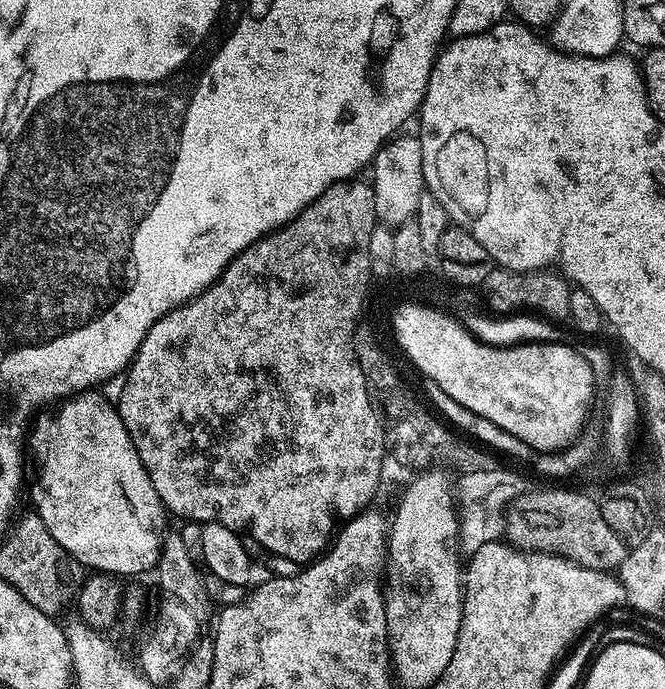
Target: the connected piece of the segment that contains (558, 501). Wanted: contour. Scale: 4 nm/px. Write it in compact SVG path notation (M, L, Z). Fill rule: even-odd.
M544 488L541 492L517 495L506 508L504 530L507 543L519 551L545 552L599 572L619 569L630 551L623 538L606 526L595 499L564 488Z

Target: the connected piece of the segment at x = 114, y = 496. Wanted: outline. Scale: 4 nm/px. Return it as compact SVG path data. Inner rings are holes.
M89 390L63 401L59 408L60 413L40 432L40 473L36 476L36 486L32 490L35 515L40 516L42 522L46 522L46 530L54 534L54 542L58 542L58 546L62 546L62 550L69 552L85 569L111 574L117 578L140 576L143 572L151 573L160 560L160 548L164 544L166 509L162 498L158 498L158 490L154 490L154 482L150 482L150 474L146 474L146 466L142 466L142 458L138 458L138 450L134 450L134 442L130 442L130 434L122 422L117 405L113 401L111 404L100 390Z

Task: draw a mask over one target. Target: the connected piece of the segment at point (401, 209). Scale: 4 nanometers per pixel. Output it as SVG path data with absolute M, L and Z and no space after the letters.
M397 135L378 150L376 159L370 165L370 183L374 190L376 218L381 225L395 230L401 224L409 223L418 210L419 199L426 192L422 170L422 146L419 135Z

